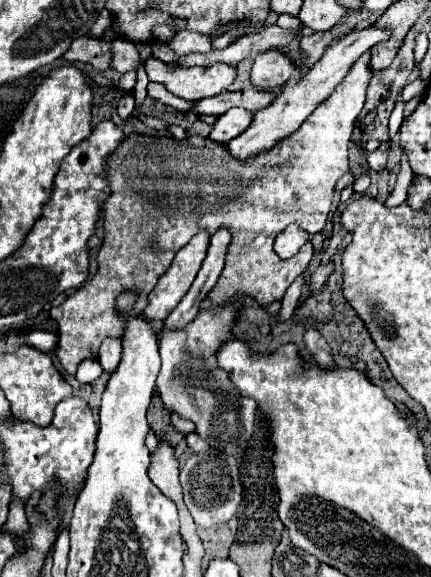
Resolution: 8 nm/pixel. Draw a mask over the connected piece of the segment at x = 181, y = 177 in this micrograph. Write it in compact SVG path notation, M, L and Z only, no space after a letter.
M364 53L356 61L348 77L334 89L334 93L320 107L314 109L314 113L300 125L296 133L280 141L272 151L266 151L264 155L258 155L248 163L232 159L232 155L222 143L204 137L186 137L184 141L178 141L174 137L126 137L108 159L112 195L102 205L104 243L98 251L98 271L92 279L84 283L84 287L70 293L62 305L50 309L50 317L58 323L60 331L54 349L56 357L60 359L60 365L70 375L76 375L76 369L82 361L98 357L98 349L106 337L120 337L120 333L124 331L124 323L114 309L116 297L122 291L136 289L140 297L136 303L136 311L144 311L148 303L148 293L158 283L158 277L170 267L176 251L180 251L200 231L208 231L210 235L214 235L220 227L226 227L232 233L232 243L226 253L226 267L216 287L206 297L208 301L212 301L214 307L222 307L224 303L230 303L234 297L242 295L250 295L258 303L272 303L276 299L282 299L290 283L296 279L296 275L300 275L302 269L310 263L312 245L302 245L302 249L294 257L284 261L272 249L274 237L292 223L304 227L304 231L310 235L324 229L332 207L334 187L338 179L350 171L348 141L354 133L356 117L364 107L366 87L370 79L370 53Z

